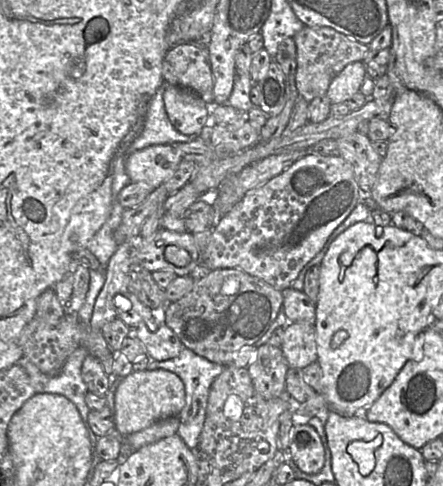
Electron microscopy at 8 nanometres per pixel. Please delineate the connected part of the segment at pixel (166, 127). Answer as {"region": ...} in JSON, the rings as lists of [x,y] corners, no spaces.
{"region":[[[163,82],[153,95],[140,135],[130,147],[131,152],[159,144],[183,143],[192,137],[180,133],[170,122],[164,104],[166,82]]]}

